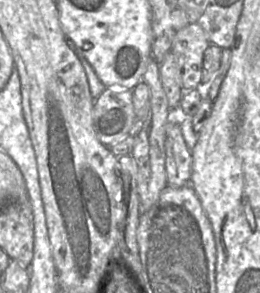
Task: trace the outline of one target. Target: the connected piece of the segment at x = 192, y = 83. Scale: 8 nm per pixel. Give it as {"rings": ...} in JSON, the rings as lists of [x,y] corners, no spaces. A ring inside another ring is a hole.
{"rings":[[[197,22],[183,27],[175,35],[170,51],[179,65],[184,90],[196,89],[201,82],[204,52],[209,45],[205,31]]]}

